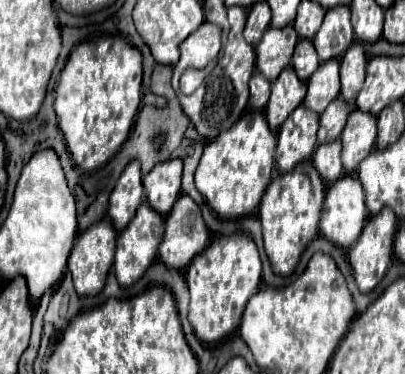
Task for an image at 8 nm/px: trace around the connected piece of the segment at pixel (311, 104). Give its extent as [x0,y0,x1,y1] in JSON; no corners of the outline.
[303,61,339,113]

